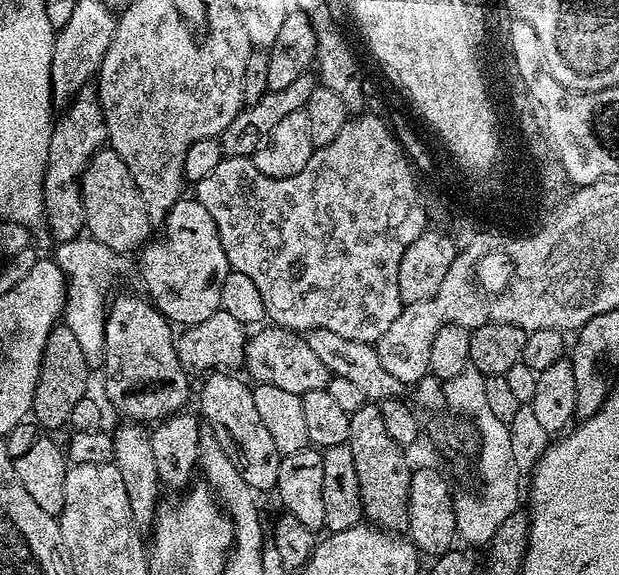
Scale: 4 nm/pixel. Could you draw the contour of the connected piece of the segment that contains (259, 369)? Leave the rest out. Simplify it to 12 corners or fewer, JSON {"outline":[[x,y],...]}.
{"outline":[[260,327],[243,368],[253,382],[298,394],[328,388],[307,336]]}

